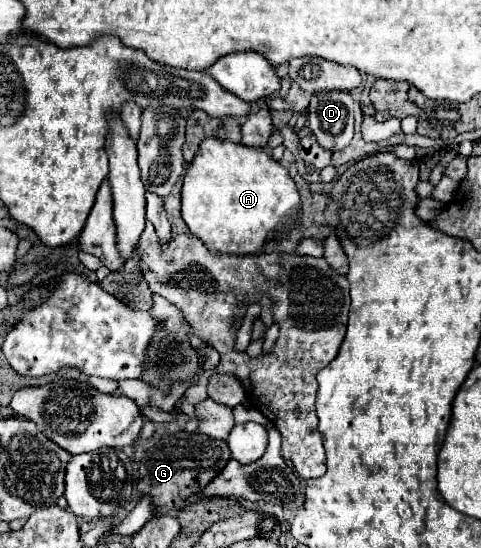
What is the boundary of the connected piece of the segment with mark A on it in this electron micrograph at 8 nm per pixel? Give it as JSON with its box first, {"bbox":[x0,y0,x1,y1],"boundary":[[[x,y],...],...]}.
{"bbox":[181,138,301,254],"boundary":[[[205,138],[193,158],[193,162],[187,166],[187,172],[185,172],[185,178],[183,178],[183,188],[181,188],[181,216],[189,228],[191,234],[195,234],[197,238],[201,238],[209,250],[213,252],[223,252],[223,254],[253,254],[257,250],[263,248],[263,244],[277,232],[287,232],[287,226],[293,224],[291,218],[297,216],[299,212],[299,204],[301,204],[301,198],[299,198],[299,192],[297,192],[297,186],[295,182],[291,180],[289,172],[279,164],[275,162],[265,150],[253,150],[253,148],[247,148],[245,144],[233,144],[233,142],[225,142],[225,140],[217,140],[217,138]]]}

